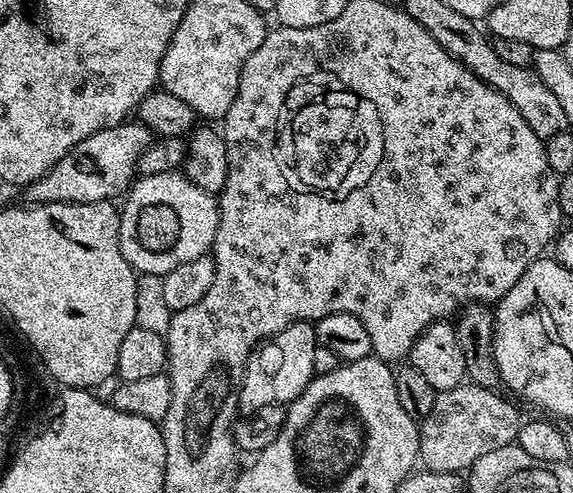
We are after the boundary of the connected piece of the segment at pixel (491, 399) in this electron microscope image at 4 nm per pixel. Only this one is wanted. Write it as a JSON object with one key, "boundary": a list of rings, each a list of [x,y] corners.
{"boundary":[[[465,383],[445,393],[437,393],[434,407],[419,422],[420,455],[425,470],[453,475],[459,469],[471,470],[472,464],[498,447],[506,447],[515,442],[522,424],[522,416],[507,401],[507,396],[499,397],[492,387]]]}

